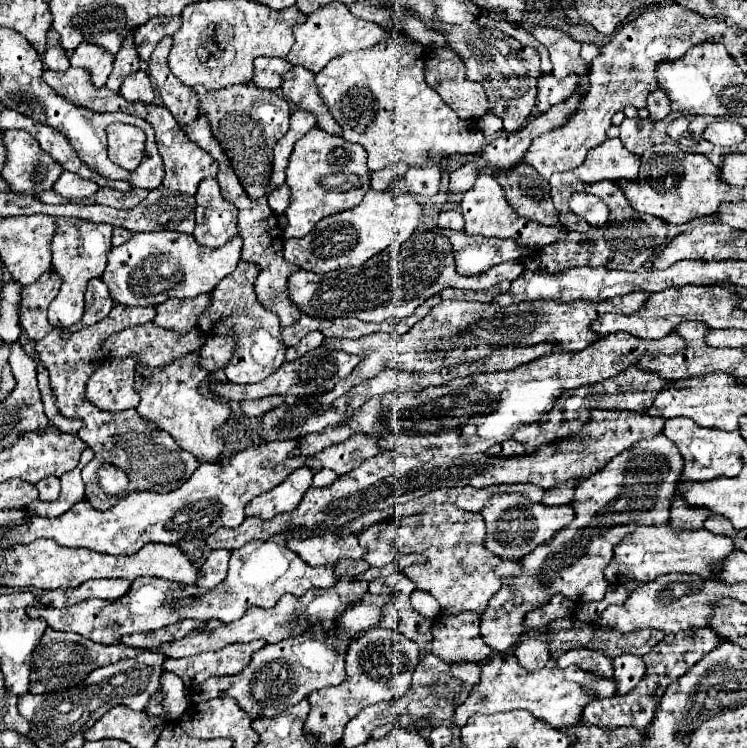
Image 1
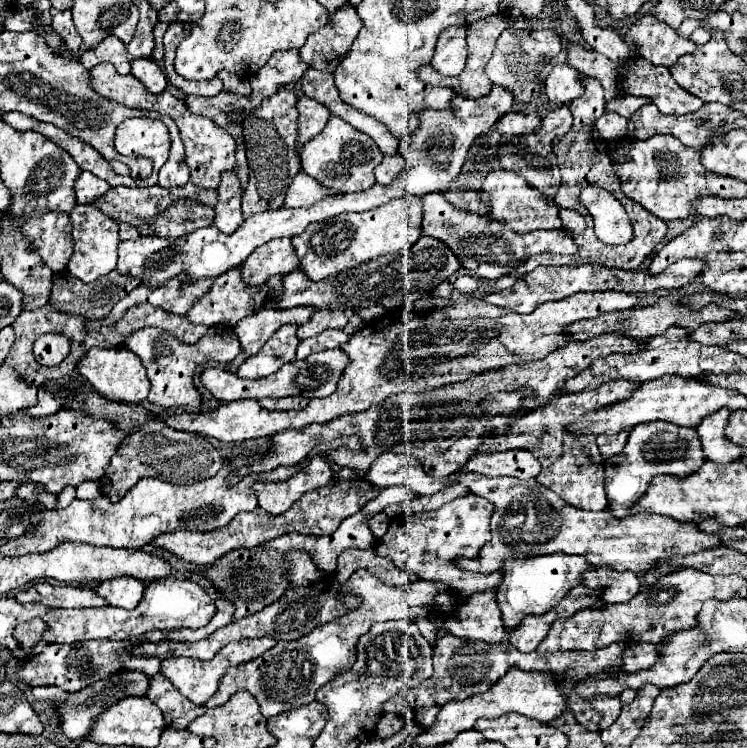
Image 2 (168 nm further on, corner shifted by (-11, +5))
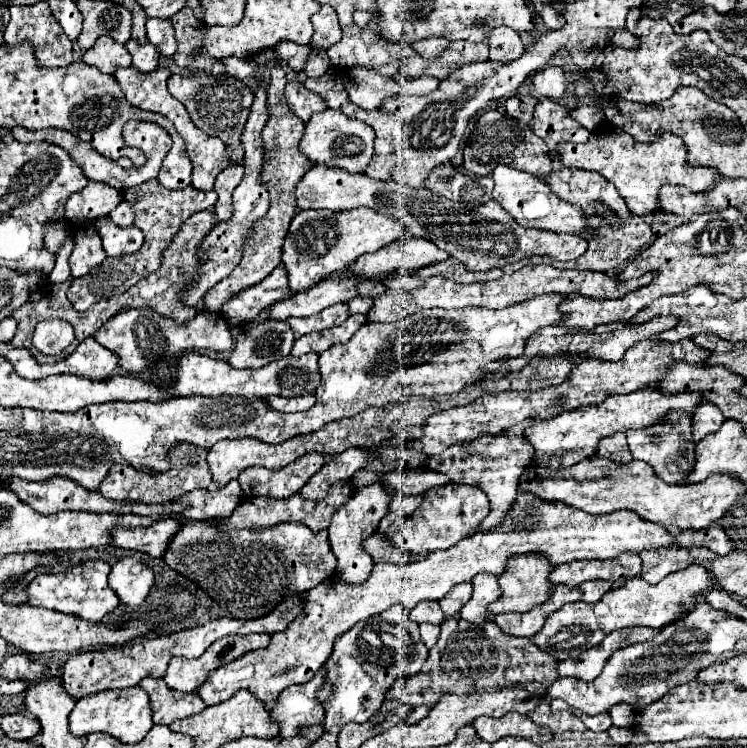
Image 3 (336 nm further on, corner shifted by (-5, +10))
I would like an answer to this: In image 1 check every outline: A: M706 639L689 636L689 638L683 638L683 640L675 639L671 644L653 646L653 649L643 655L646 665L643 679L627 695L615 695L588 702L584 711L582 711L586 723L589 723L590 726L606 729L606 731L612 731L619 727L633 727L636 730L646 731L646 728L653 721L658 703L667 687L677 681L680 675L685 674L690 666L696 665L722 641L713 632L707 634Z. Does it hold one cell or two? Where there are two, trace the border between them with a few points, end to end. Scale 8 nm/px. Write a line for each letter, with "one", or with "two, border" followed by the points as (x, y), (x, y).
A: one

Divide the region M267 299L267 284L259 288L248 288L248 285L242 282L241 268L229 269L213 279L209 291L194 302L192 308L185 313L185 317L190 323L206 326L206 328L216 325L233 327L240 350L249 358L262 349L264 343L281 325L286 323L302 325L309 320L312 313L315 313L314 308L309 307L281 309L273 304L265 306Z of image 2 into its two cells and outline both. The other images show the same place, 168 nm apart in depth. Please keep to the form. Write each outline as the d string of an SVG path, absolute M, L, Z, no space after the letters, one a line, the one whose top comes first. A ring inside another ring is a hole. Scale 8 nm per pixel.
M241 268L229 269L226 273L213 279L209 291L194 302L192 308L185 313L185 317L190 323L206 326L206 328L216 325L233 327L243 317L265 306L267 299L267 284L259 288L248 288L248 285L242 282Z
M273 304L262 306L255 313L237 321L233 326L233 333L236 334L240 350L249 358L262 349L264 343L281 325L286 323L302 325L309 320L312 313L315 313L315 310L309 307L281 309Z

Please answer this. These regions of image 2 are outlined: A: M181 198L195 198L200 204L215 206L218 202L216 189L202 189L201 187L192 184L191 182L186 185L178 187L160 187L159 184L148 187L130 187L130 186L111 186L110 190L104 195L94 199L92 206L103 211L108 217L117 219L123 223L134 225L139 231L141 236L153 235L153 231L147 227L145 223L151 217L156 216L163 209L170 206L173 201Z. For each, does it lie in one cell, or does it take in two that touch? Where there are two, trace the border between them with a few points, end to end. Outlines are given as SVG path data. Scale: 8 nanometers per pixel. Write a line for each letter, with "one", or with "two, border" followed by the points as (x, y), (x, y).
A: one

